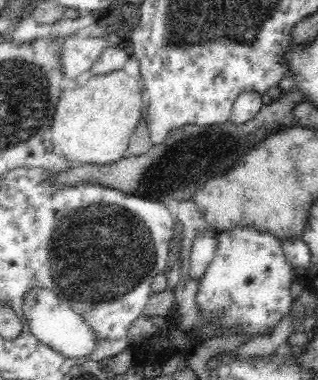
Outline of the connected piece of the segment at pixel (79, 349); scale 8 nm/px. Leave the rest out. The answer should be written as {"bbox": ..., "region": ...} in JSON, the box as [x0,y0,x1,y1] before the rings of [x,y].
{"bbox":[22,287,100,360],"region":[[[42,287],[26,290],[22,296],[22,312],[30,333],[36,337],[38,342],[63,358],[80,360],[96,352],[98,342],[100,342],[96,333],[80,315],[74,312],[68,302],[57,297],[55,291]]]}

